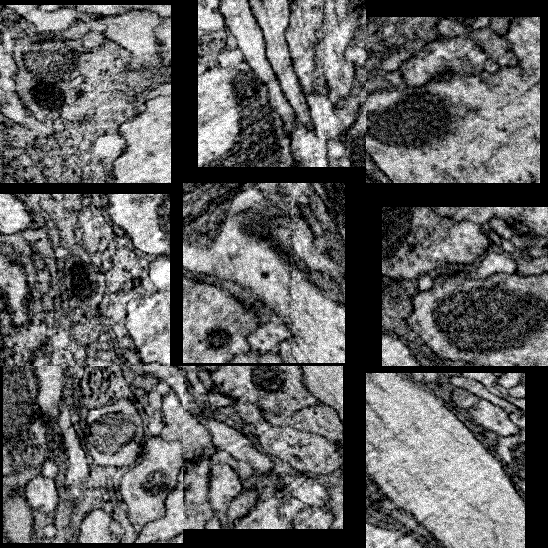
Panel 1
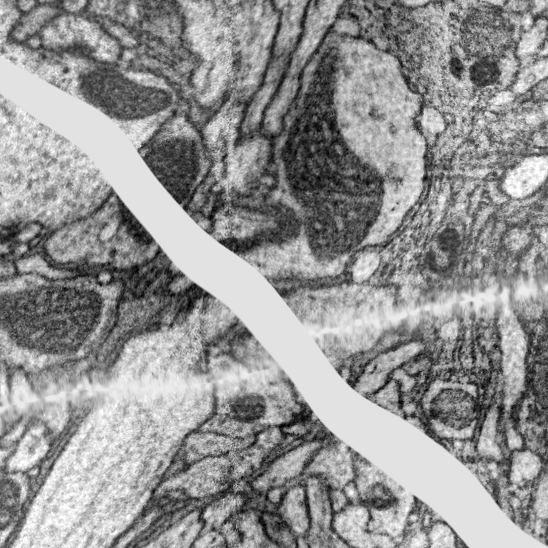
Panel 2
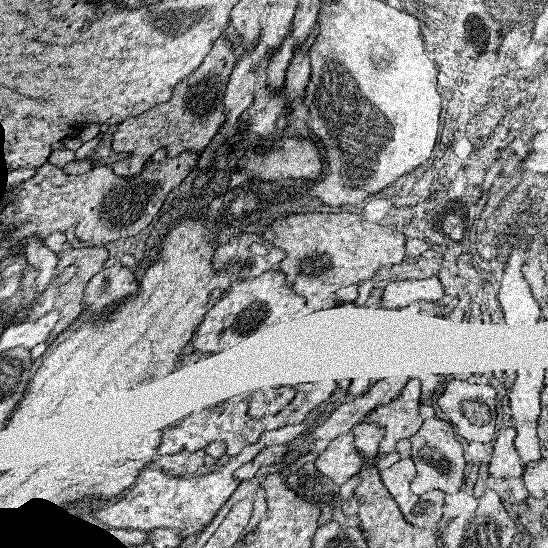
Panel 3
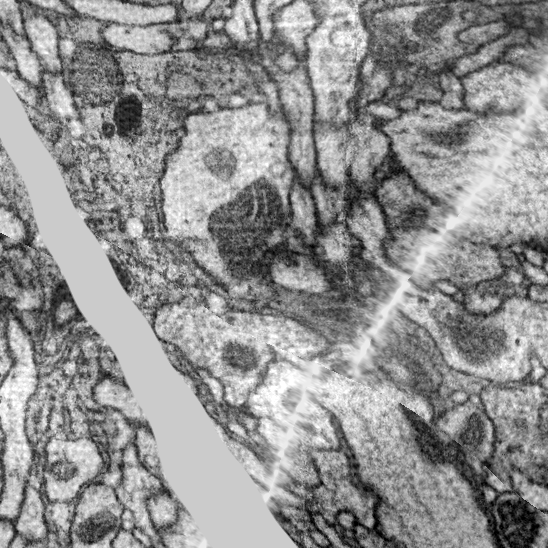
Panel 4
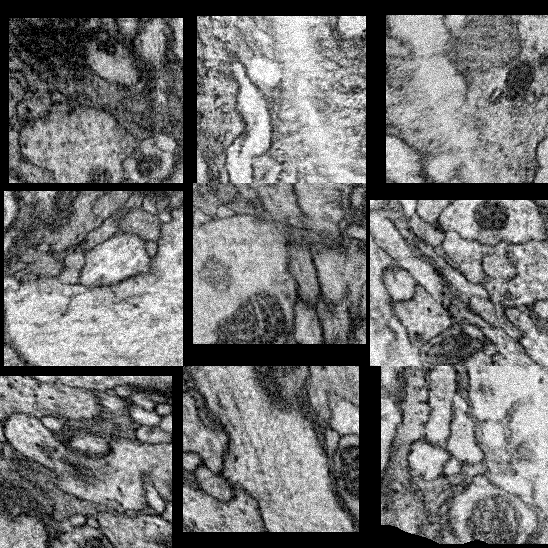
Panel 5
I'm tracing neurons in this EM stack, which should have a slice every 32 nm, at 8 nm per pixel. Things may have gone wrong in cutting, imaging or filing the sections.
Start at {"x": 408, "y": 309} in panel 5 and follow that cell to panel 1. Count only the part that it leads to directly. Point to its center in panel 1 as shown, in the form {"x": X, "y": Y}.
{"x": 224, "y": 486}

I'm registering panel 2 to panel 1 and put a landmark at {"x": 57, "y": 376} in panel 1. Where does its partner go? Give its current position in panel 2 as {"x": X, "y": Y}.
{"x": 504, "y": 350}

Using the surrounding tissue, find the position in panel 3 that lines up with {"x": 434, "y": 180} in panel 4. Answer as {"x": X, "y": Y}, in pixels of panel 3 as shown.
{"x": 190, "y": 61}

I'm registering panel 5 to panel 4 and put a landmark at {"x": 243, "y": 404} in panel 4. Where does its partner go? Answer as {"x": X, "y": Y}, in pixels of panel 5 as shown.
{"x": 435, "y": 219}

